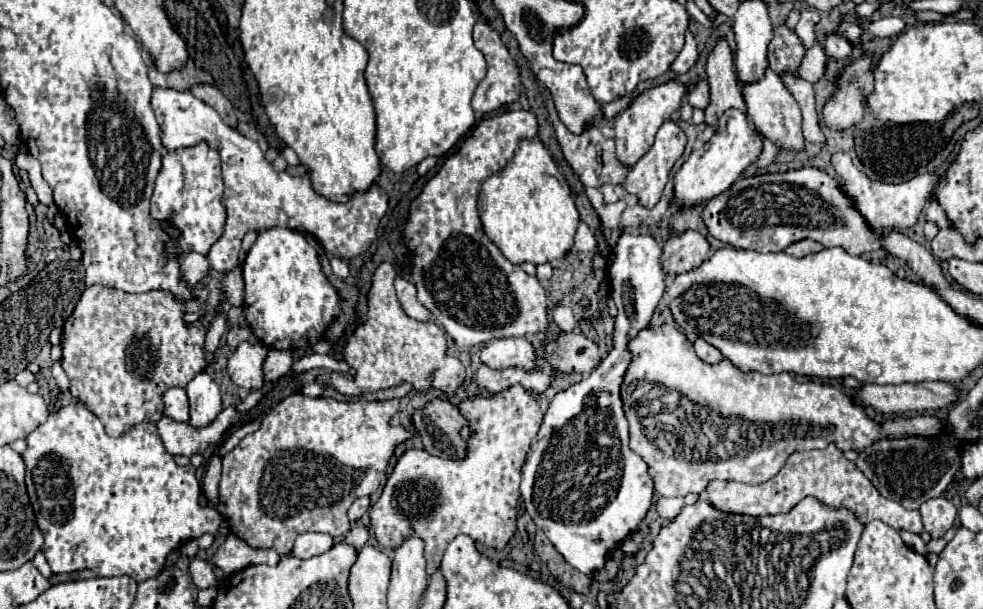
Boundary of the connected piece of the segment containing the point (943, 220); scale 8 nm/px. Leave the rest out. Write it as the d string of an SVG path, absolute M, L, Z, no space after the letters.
M931 202L929 208L925 210L925 218L929 222L935 222L937 226L949 226L949 218L945 216L945 212L941 210L941 206L937 202Z

